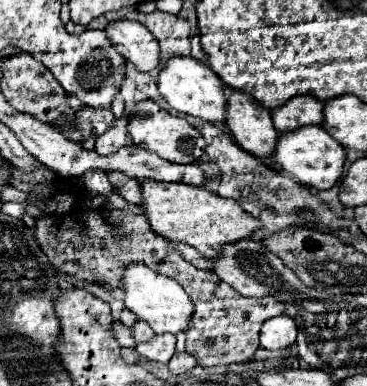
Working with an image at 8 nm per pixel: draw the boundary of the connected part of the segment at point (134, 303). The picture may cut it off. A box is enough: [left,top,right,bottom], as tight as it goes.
[123,263,193,335]

